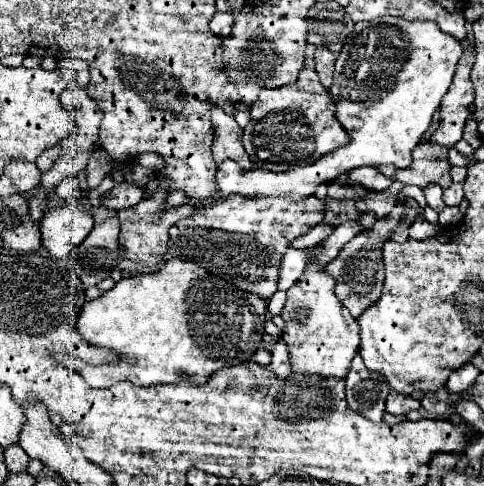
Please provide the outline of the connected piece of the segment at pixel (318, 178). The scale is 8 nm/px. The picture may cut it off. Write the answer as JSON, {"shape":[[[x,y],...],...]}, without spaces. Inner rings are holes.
{"shape":[[[395,18],[389,26],[383,26],[383,20],[355,24],[335,60],[333,86],[329,90],[335,102],[335,118],[345,128],[351,142],[311,166],[293,168],[281,174],[267,170],[245,172],[237,162],[225,160],[217,170],[219,200],[225,200],[229,194],[301,200],[313,196],[319,184],[329,184],[353,168],[377,168],[383,164],[409,168],[411,152],[421,142],[441,98],[447,94],[461,54],[463,48],[459,40],[441,32],[435,22],[405,22]]]}

